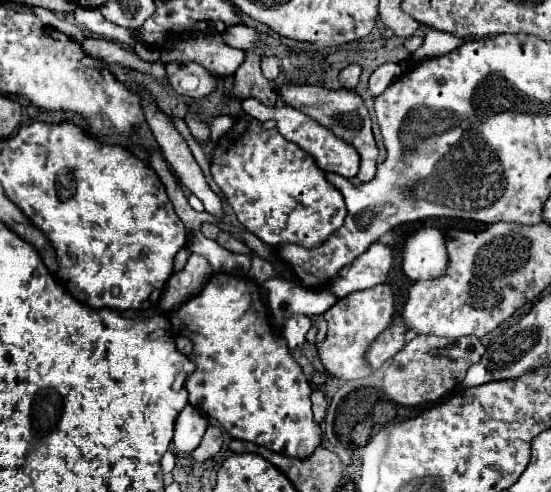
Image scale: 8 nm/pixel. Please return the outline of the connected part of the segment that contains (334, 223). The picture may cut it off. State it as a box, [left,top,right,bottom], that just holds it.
[210,115,344,247]

